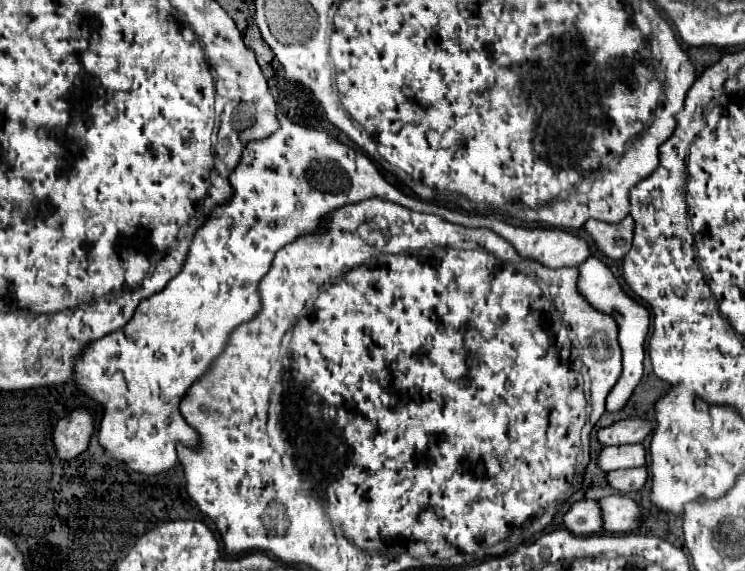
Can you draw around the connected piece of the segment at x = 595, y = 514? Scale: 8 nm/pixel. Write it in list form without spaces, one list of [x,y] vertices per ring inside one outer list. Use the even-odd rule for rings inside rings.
[[[582,500],[576,502],[566,514],[564,524],[574,534],[600,534],[604,528],[602,524],[600,504],[596,500]]]

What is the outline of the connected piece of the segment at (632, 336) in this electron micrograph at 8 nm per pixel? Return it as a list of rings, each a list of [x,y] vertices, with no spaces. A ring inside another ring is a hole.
[[[590,256],[584,264],[580,264],[580,278],[578,278],[578,288],[580,294],[598,310],[608,312],[616,318],[618,322],[618,330],[620,330],[620,348],[622,348],[622,366],[624,372],[620,376],[620,380],[616,382],[616,386],[610,390],[608,398],[606,398],[606,410],[608,412],[618,412],[624,408],[624,404],[628,402],[628,398],[632,396],[632,392],[636,390],[636,386],[642,380],[642,360],[644,360],[644,340],[648,334],[648,324],[650,324],[650,314],[646,310],[644,304],[636,302],[634,298],[630,298],[624,288],[620,286],[620,282],[616,280],[616,276],[612,274],[612,270],[600,260]]]

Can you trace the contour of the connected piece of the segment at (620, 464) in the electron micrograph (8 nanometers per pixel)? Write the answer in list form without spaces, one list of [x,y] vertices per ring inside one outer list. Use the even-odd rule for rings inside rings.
[[[624,444],[624,446],[608,446],[602,448],[598,464],[604,472],[620,470],[620,468],[636,468],[646,464],[646,450],[642,444]]]

